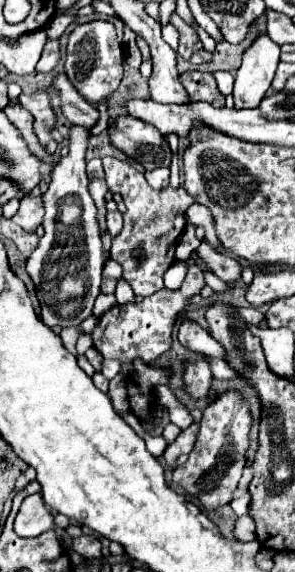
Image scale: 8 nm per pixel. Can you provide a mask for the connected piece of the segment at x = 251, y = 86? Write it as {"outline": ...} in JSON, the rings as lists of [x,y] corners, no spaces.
{"outline":[[[261,32],[255,42],[243,52],[243,64],[235,76],[235,108],[255,108],[271,86],[279,64],[279,46]]]}

